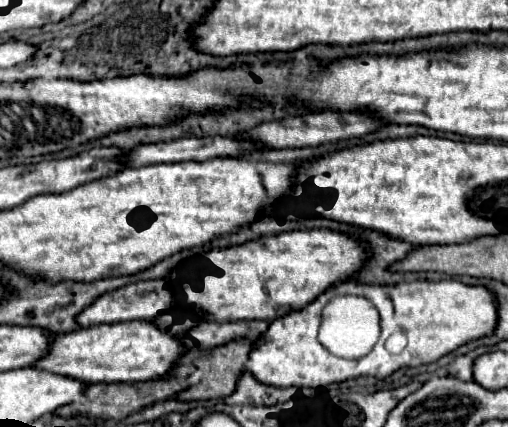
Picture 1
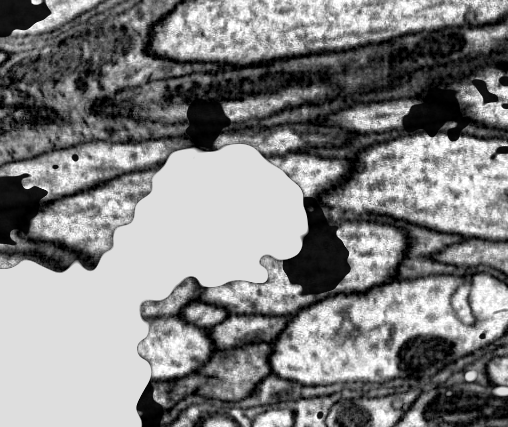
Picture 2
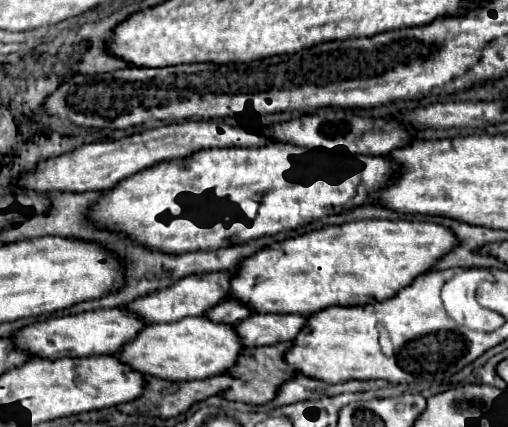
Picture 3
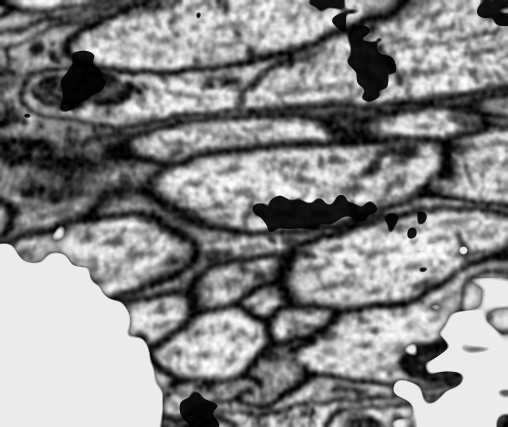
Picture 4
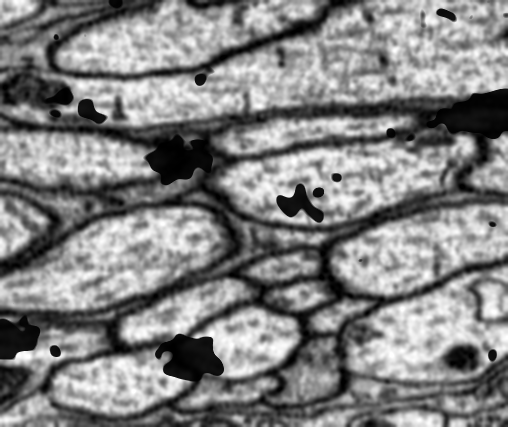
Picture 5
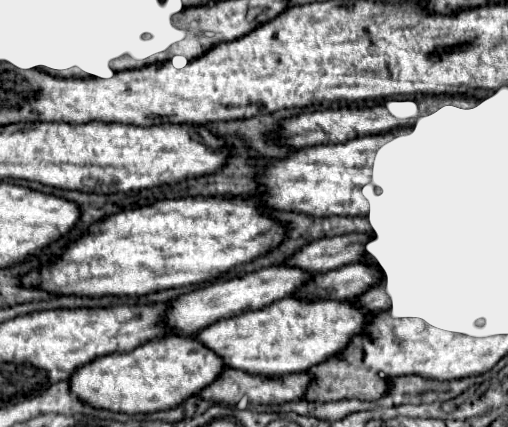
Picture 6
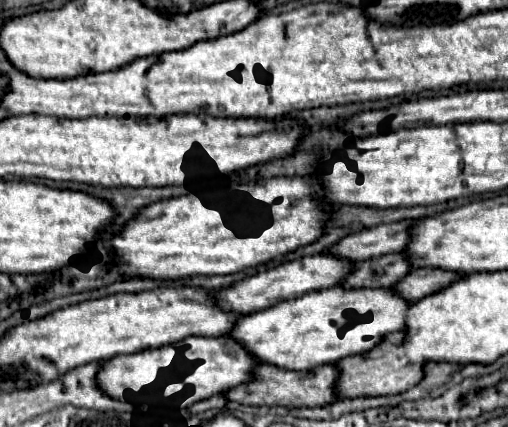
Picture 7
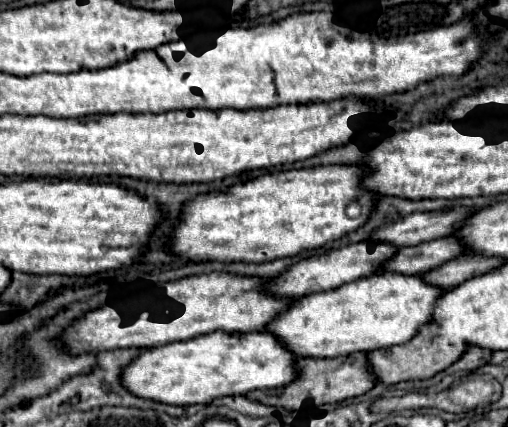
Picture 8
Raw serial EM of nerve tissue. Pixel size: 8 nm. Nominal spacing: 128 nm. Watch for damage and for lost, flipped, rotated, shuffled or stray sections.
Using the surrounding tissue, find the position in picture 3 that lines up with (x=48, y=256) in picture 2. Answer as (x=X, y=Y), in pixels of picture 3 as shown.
(x=46, y=256)

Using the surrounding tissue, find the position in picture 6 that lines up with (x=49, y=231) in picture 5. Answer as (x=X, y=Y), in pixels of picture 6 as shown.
(x=48, y=226)

